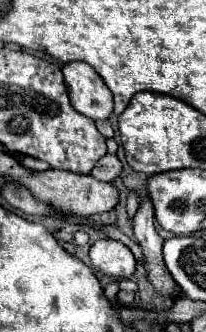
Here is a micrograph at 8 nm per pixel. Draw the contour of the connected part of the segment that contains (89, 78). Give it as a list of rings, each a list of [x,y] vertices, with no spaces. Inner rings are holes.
[[[65,63],[63,65],[65,85],[75,111],[91,119],[107,119],[113,111],[113,95],[105,81],[87,63]]]

